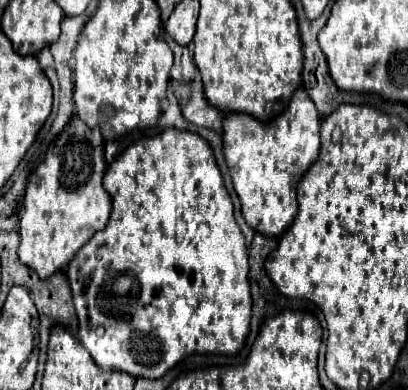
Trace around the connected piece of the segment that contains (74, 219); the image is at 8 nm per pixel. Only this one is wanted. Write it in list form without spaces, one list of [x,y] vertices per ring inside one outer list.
[[[72,118],[68,126],[58,134],[58,138],[48,146],[44,160],[30,174],[26,194],[24,194],[24,210],[20,216],[20,248],[18,258],[22,264],[32,268],[40,278],[50,278],[56,270],[68,266],[68,262],[76,256],[76,252],[106,226],[110,218],[112,200],[110,194],[102,186],[102,178],[106,172],[104,160],[104,138],[100,130],[88,128],[80,118]]]

